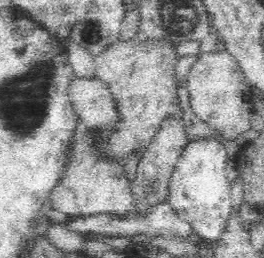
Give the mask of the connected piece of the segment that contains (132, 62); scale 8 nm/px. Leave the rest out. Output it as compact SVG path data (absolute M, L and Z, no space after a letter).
M139 34L128 40L119 38L95 56L95 76L108 85L120 115L120 120L113 126L113 132L107 140L106 156L112 160L124 159L124 162L131 153L141 156L166 116L183 116L176 89L177 60L176 45L171 40Z

